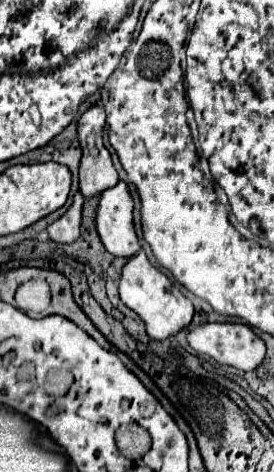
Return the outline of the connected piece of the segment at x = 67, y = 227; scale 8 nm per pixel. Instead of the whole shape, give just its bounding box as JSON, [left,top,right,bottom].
[47,193,83,243]

